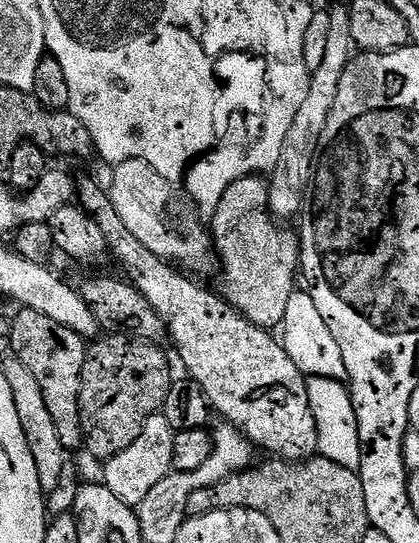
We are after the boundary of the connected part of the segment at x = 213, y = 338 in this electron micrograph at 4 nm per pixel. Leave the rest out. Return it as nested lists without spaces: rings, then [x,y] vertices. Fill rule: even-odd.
[[[76,176],[74,180],[74,196],[78,201],[79,207],[83,208],[87,212],[89,218],[94,222],[98,222],[98,230],[102,230],[102,238],[106,238],[106,249],[114,259],[120,263],[120,268],[125,277],[140,291],[142,298],[146,298],[146,302],[150,302],[150,306],[154,306],[154,310],[157,310],[159,316],[162,318],[164,324],[168,328],[171,343],[174,342],[178,354],[188,370],[187,375],[189,379],[195,381],[196,384],[202,386],[203,393],[206,394],[209,407],[216,413],[216,411],[224,416],[222,417],[227,423],[233,427],[239,429],[245,436],[245,439],[257,449],[264,449],[272,454],[273,457],[282,459],[289,463],[301,463],[303,461],[312,459],[319,448],[317,446],[317,423],[314,420],[313,411],[310,410],[310,400],[307,397],[306,384],[307,377],[305,377],[300,370],[296,367],[294,362],[288,356],[283,343],[275,336],[272,335],[267,329],[254,326],[250,323],[240,312],[232,307],[223,295],[211,292],[208,288],[203,288],[200,284],[195,284],[191,275],[185,274],[179,267],[173,266],[165,261],[159,260],[154,254],[150,254],[150,250],[146,250],[146,246],[142,246],[142,242],[138,242],[138,238],[134,238],[134,234],[130,234],[130,229],[122,222],[122,217],[119,216],[118,210],[114,210],[114,202],[111,195],[107,191],[104,192],[100,189],[100,184],[92,176]]]

